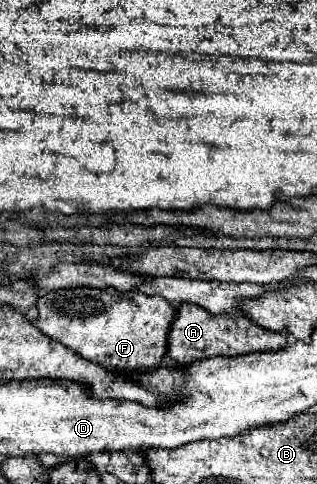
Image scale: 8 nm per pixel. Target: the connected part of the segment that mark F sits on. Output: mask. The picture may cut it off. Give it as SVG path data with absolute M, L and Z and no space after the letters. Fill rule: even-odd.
M76 287L76 289L58 289L46 291L36 301L36 327L50 339L66 345L74 353L82 355L88 361L102 365L108 371L146 371L160 365L166 355L166 337L168 327L176 315L172 303L162 297L150 297L140 291L118 293L116 289L94 289L94 287Z

